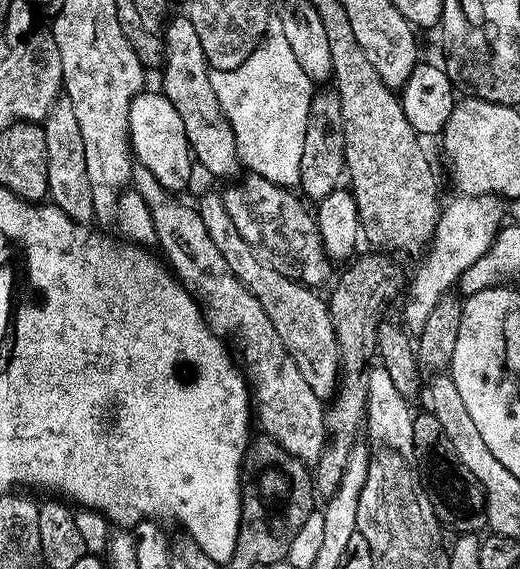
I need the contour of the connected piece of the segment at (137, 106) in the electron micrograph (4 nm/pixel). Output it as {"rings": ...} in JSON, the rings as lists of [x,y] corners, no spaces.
{"rings":[[[143,90],[138,93],[138,96],[132,102],[129,114],[130,122],[130,147],[134,158],[144,167],[149,173],[156,178],[160,186],[167,189],[171,194],[185,193],[190,187],[190,175],[192,168],[196,163],[194,156],[191,153],[188,134],[185,132],[184,121],[180,118],[180,114],[176,112],[176,106],[163,95],[161,91],[149,92]]]}

